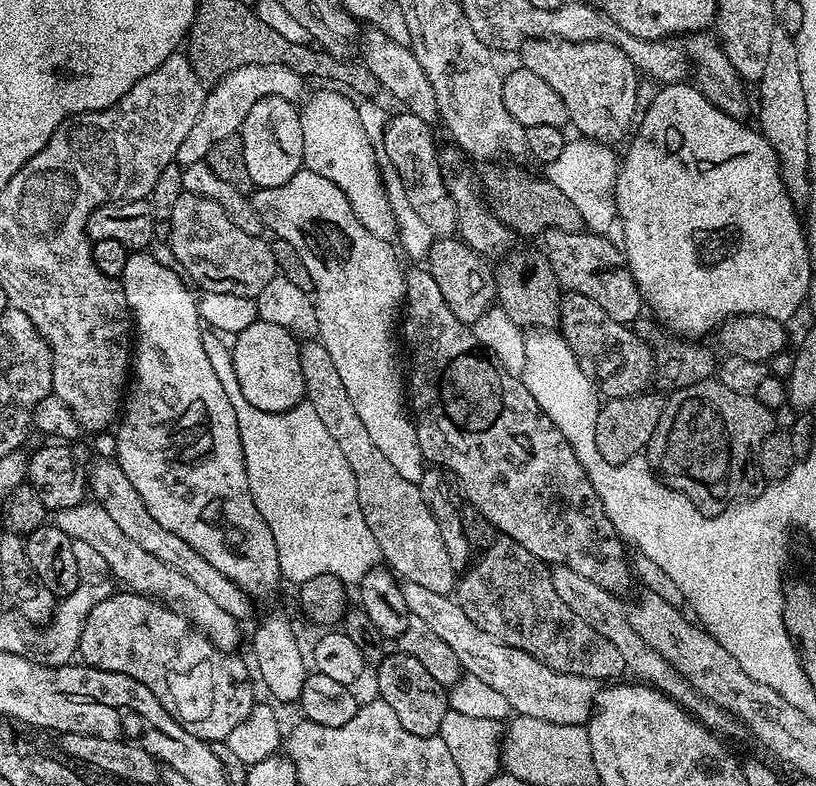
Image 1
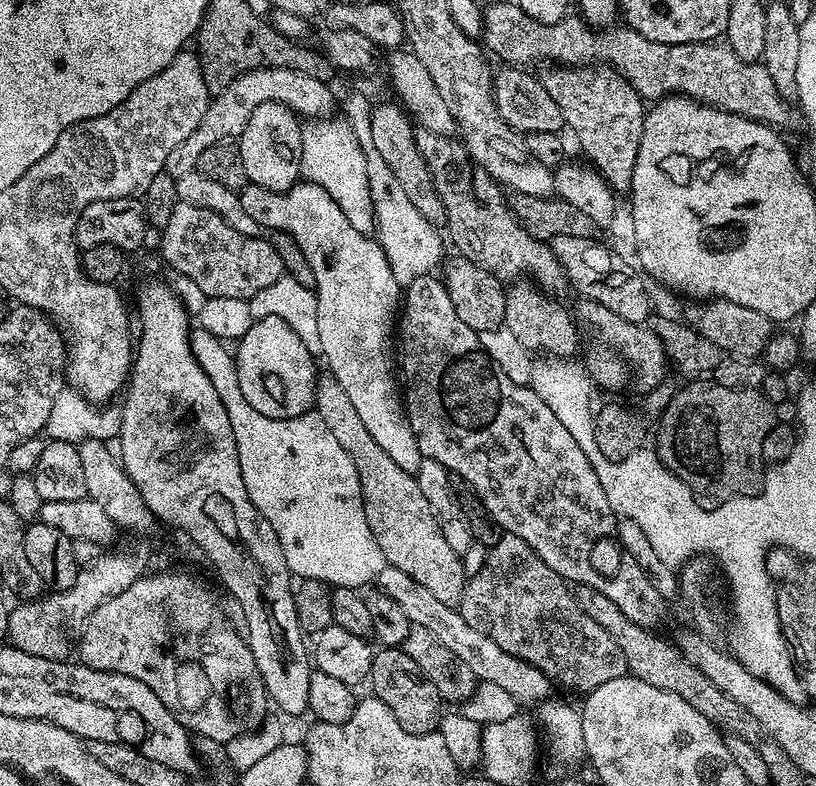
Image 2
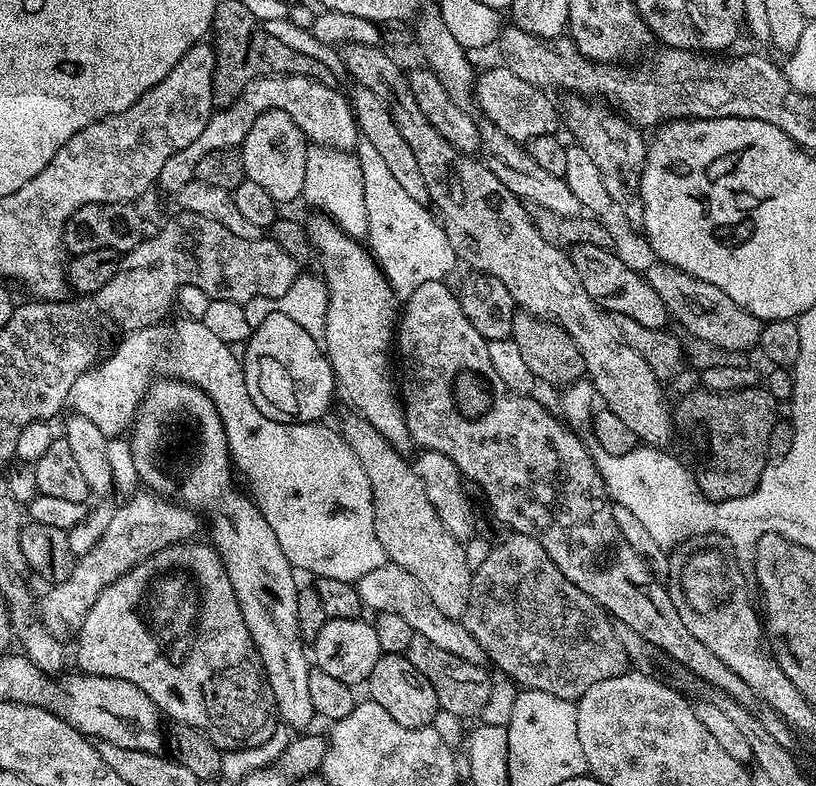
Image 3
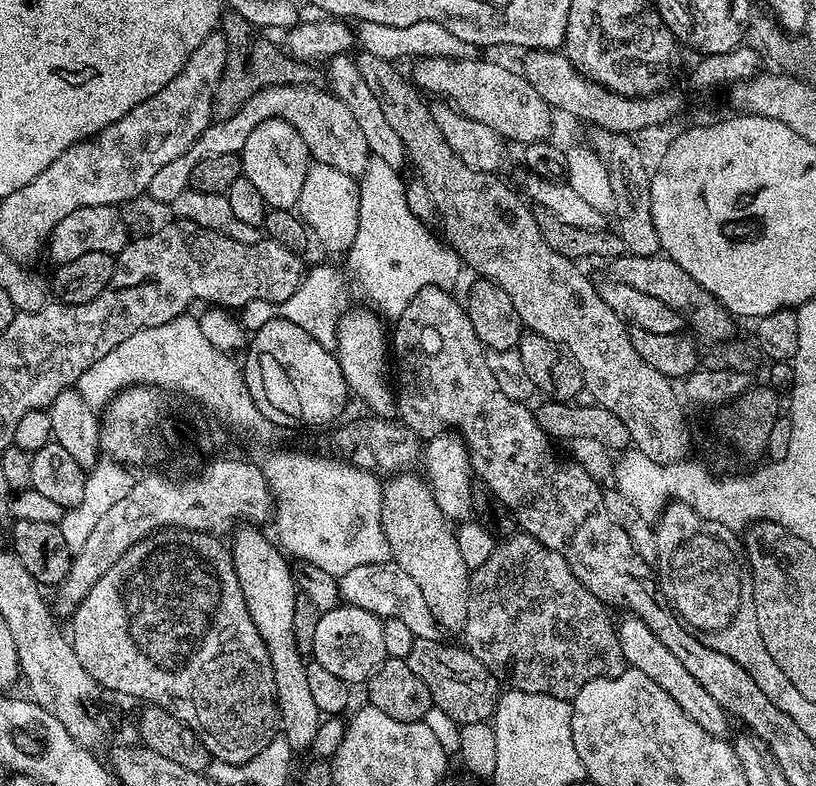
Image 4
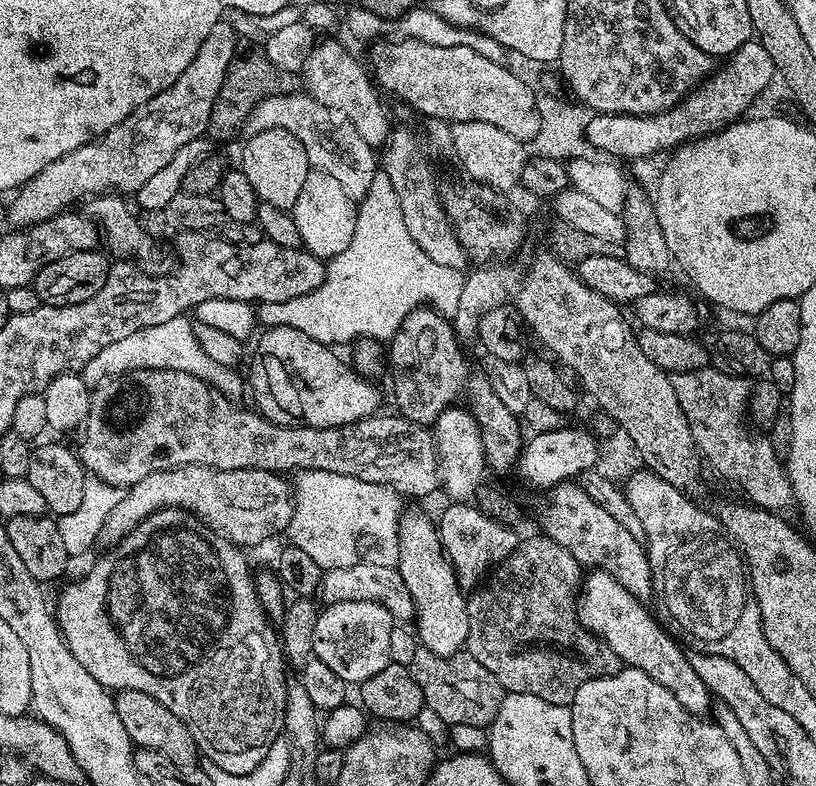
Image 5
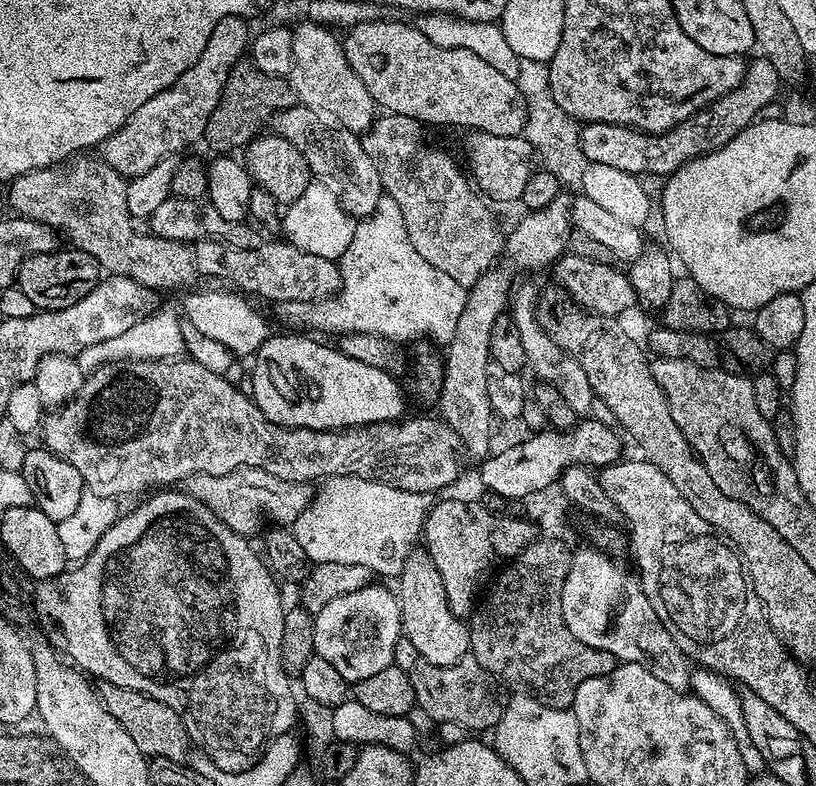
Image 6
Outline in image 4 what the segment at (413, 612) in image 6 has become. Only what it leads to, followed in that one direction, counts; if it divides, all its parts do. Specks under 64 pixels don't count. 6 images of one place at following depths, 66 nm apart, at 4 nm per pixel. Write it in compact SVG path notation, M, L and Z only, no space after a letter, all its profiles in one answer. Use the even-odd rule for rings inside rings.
M397 474L383 481L382 530L392 551L392 560L399 568L406 570L410 578L414 578L415 584L422 590L422 598L426 598L426 606L430 606L430 614L434 614L437 625L443 631L445 628L448 632L459 633L466 622L470 569L466 562L462 562L453 525L442 514L442 510L438 510L438 502L434 502L427 483L419 475L412 475L416 474Z

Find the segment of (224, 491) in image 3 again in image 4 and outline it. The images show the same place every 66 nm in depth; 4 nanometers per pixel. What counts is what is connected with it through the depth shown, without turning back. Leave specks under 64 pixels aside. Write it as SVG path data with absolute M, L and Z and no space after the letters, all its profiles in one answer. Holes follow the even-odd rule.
M240 526L235 529L231 537L233 540L230 540L232 561L238 574L238 582L242 585L242 596L246 598L246 608L250 610L250 618L254 618L254 626L258 626L258 634L262 634L262 640L266 642L270 650L270 666L274 666L274 686L278 694L278 710L280 711L279 731L292 749L308 750L314 742L314 734L318 734L322 714L314 703L309 689L306 678L308 664L294 642L294 602L298 593L292 577L292 564L289 557L271 539L268 541L260 531L261 529L256 526Z

